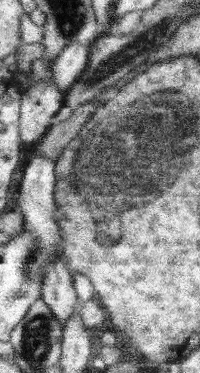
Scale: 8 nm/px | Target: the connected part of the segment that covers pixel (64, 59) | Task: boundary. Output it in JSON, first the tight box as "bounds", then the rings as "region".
{"bounds":[52,42,89,99],"region":[[[74,42],[66,46],[57,57],[52,73],[56,85],[61,89],[61,94],[65,99],[67,91],[78,81],[89,64],[89,46],[82,42]]]}

